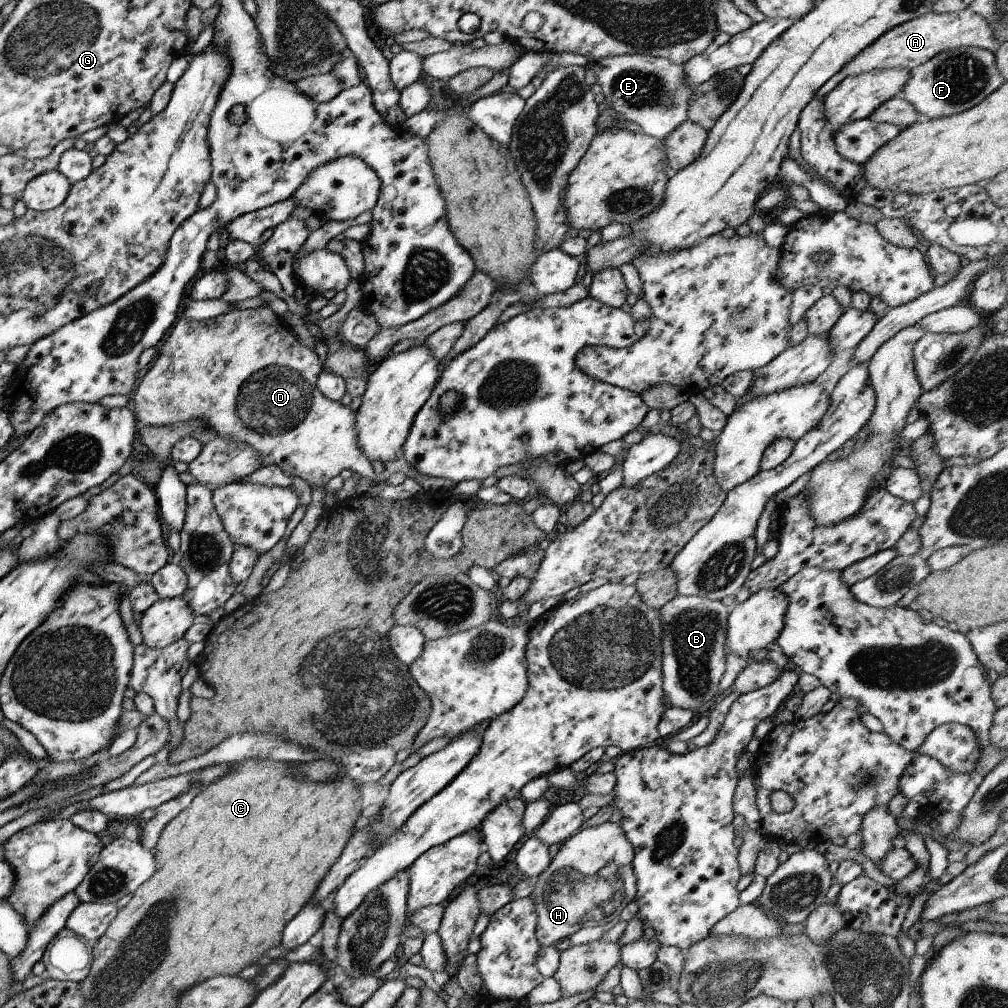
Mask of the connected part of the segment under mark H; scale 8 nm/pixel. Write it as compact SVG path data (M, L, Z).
M609 820L604 824L584 828L560 846L556 856L551 857L550 864L540 873L536 888L531 898L536 904L537 929L536 938L541 946L552 946L558 941L578 932L585 926L605 925L616 920L627 904L635 899L637 878L633 869L634 848L626 840L624 830Z

